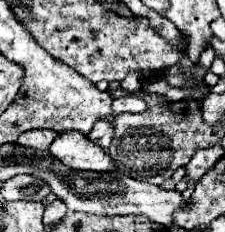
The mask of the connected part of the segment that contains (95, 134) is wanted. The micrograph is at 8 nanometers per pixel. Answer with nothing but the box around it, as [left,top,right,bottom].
[86,118,114,150]

